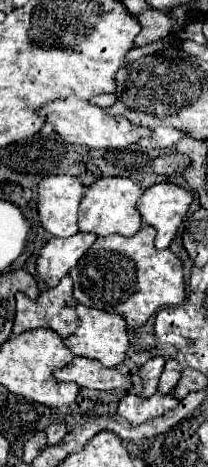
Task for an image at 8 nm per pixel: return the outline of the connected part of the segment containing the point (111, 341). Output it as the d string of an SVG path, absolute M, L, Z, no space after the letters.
M78 304L76 306L78 316L80 316L80 326L78 330L64 338L64 344L76 354L76 356L86 356L86 358L96 358L100 360L106 368L114 368L120 362L124 362L126 352L130 348L130 338L128 338L128 330L126 330L126 320L122 318L122 314L110 314L104 310L96 310L96 308L88 308Z

